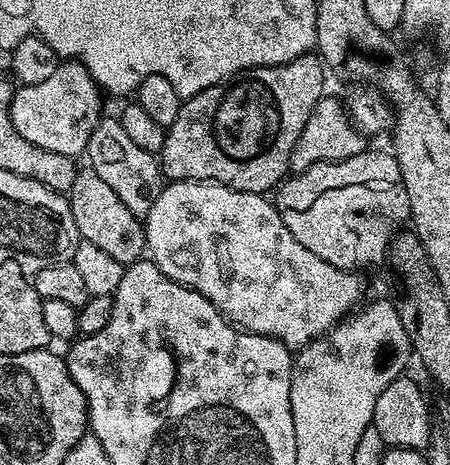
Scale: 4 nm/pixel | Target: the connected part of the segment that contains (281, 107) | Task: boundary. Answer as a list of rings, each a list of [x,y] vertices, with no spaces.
[[[310,52],[290,62],[284,62],[281,66],[255,66],[251,70],[246,70],[221,82],[218,86],[212,86],[195,96],[184,99],[179,108],[179,116],[175,116],[175,124],[171,124],[166,129],[165,143],[159,155],[164,177],[175,182],[217,182],[220,186],[230,186],[232,190],[251,192],[252,194],[265,194],[280,186],[286,175],[290,173],[291,152],[311,116],[315,104],[319,104],[319,100],[326,97],[325,73],[327,73],[327,70],[320,57],[316,53]]]

